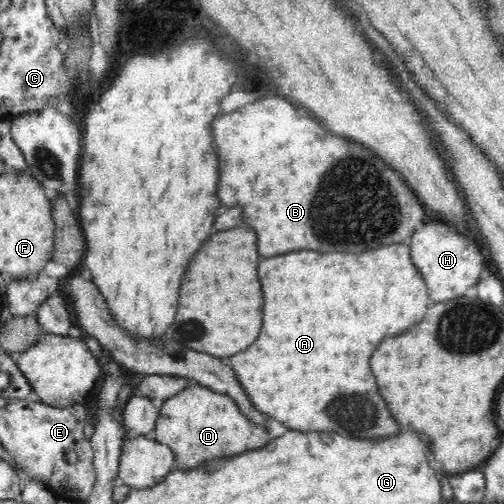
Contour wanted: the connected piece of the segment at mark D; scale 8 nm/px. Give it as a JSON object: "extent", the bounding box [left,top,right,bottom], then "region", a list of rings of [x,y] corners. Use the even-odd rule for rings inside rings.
{"extent":[135,374,271,471],"region":[[[167,374],[147,375],[138,383],[137,389],[135,390],[142,397],[149,398],[152,404],[159,410],[159,417],[151,437],[156,441],[160,441],[162,444],[167,444],[172,449],[173,455],[175,456],[172,471],[198,468],[203,462],[218,460],[226,456],[236,456],[240,452],[259,449],[271,441],[267,429],[250,422],[250,420],[246,420],[246,416],[238,410],[239,406],[234,404],[234,399],[228,398],[224,393],[214,392],[210,388],[198,384],[191,385],[189,379]]]}

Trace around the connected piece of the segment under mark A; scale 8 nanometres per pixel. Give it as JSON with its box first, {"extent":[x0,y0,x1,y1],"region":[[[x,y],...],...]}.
{"extent":[230,244,428,440],"region":[[[390,244],[384,246],[380,250],[372,250],[372,252],[360,252],[360,254],[350,254],[350,252],[328,252],[328,254],[320,254],[320,252],[290,252],[290,254],[282,254],[282,256],[274,256],[274,258],[264,258],[258,266],[258,276],[262,280],[262,288],[264,288],[264,326],[262,332],[258,336],[258,340],[248,346],[248,350],[238,352],[236,356],[230,358],[230,366],[238,376],[242,388],[248,392],[252,404],[264,412],[270,414],[272,418],[280,420],[288,428],[294,428],[294,431],[302,432],[344,432],[344,436],[360,436],[364,440],[372,440],[376,436],[396,436],[398,432],[398,422],[390,416],[386,402],[380,398],[378,394],[378,386],[376,380],[372,376],[370,370],[370,356],[376,350],[376,346],[388,338],[388,336],[396,336],[402,330],[418,324],[424,314],[426,314],[426,306],[428,306],[428,288],[424,284],[424,278],[420,276],[420,272],[416,272],[416,266],[412,264],[410,258],[410,248],[406,244]]]}

